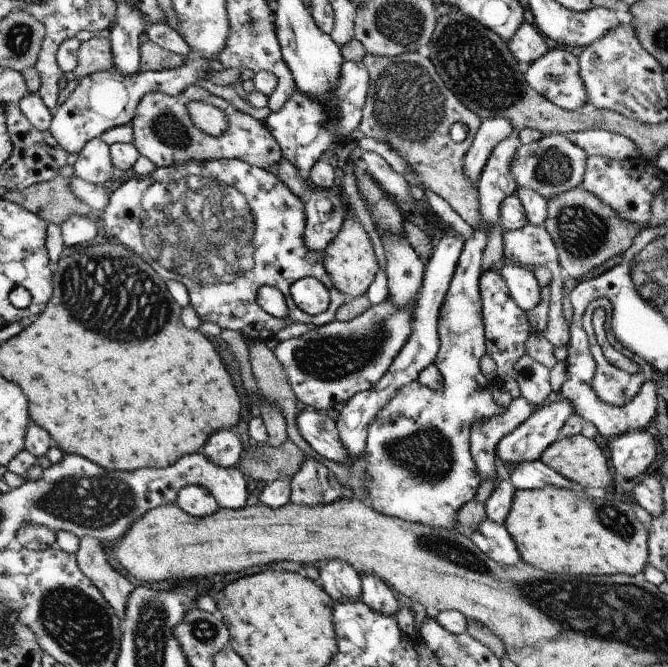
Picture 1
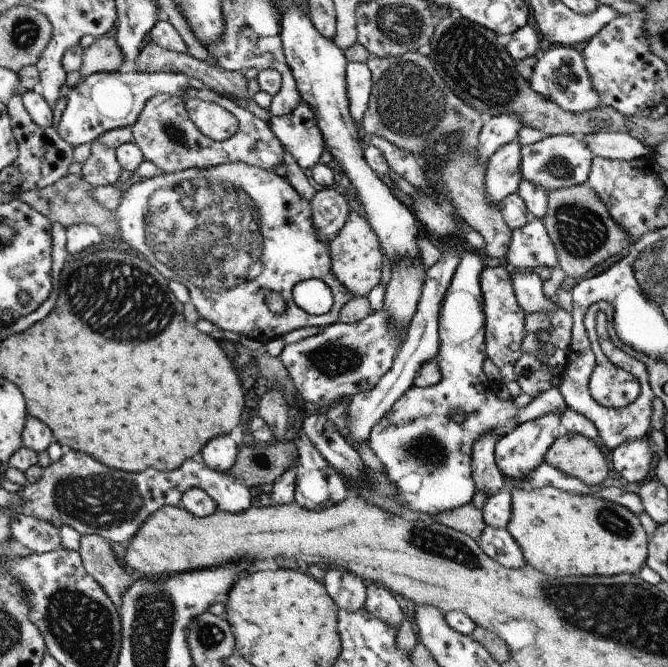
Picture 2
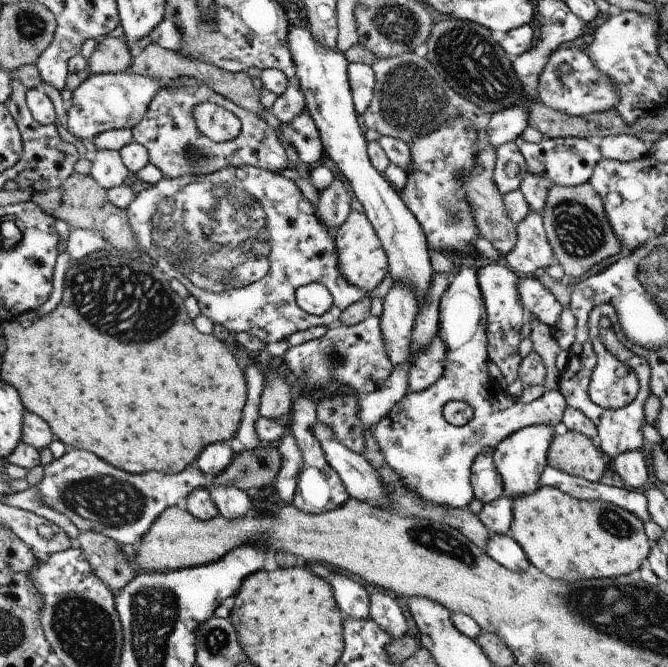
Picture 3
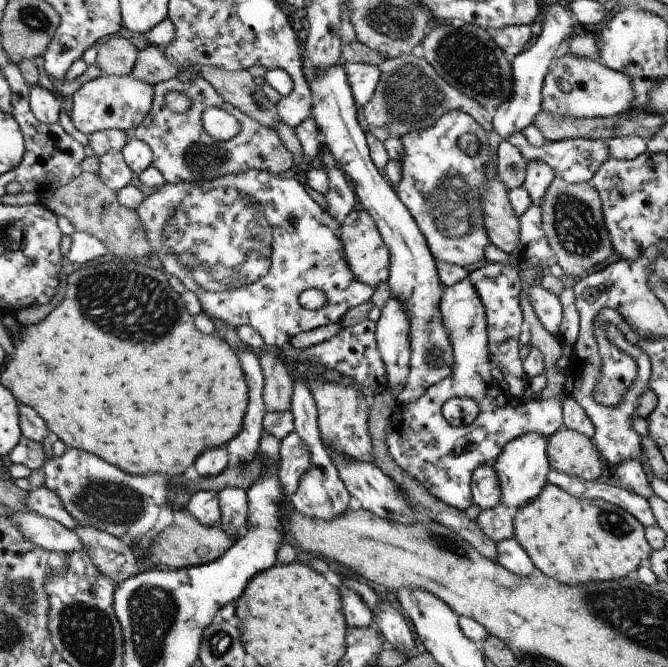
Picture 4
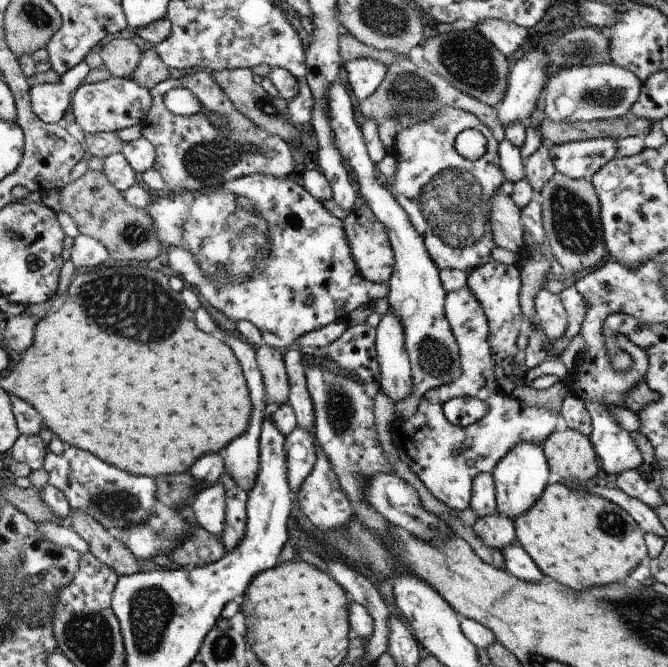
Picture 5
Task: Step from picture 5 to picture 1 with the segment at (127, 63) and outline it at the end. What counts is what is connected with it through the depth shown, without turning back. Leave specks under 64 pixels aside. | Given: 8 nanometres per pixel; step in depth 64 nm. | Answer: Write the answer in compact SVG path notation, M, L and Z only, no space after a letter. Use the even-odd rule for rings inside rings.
M92 37L89 41L81 43L77 57L78 66L73 70L73 73L78 79L115 68L110 38Z

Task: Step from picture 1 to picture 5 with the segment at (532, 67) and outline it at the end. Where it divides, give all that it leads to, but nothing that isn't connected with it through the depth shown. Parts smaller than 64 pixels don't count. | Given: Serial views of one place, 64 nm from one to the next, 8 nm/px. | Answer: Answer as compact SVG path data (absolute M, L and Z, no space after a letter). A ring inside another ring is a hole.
M617 64L565 67L546 80L543 104L547 107L548 117L557 123L617 119L630 112L639 99L642 85L631 70Z

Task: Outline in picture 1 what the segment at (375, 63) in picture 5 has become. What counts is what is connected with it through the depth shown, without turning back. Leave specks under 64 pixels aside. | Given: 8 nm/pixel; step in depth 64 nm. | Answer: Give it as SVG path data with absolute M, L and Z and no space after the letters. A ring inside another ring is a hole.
M345 61L341 68L338 87L333 93L335 107L339 110L339 118L336 121L329 120L330 109L298 90L284 107L278 112L271 112L264 119L268 130L275 135L275 139L279 142L286 160L289 160L297 168L300 176L306 181L310 176L311 168L320 161L320 156L326 150L333 151L340 142L351 138L352 132L360 124L368 89L369 72L367 66L362 61Z

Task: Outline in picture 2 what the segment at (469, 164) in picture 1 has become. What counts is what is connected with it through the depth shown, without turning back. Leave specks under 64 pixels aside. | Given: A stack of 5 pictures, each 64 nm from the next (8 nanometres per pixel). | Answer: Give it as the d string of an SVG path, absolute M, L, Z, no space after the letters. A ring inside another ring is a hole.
M516 113L487 118L479 136L479 146L476 147L476 156L481 163L488 162L489 156L497 148L516 139L522 127L522 121Z

